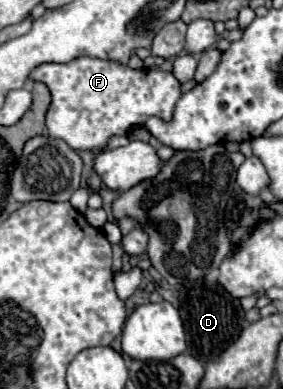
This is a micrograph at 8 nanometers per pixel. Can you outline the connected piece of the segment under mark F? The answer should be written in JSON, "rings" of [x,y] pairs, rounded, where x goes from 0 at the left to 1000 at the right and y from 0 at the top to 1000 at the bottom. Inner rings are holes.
{"rings":[[[276,147],[247,162],[155,162],[106,198],[163,213],[184,239],[159,311],[173,350],[233,362],[254,383],[332,393],[367,383],[382,352],[445,347],[452,332],[509,321],[523,301],[608,311],[622,260],[643,249],[636,208],[601,183],[459,177],[452,167],[339,147]],[[353,265],[375,265],[375,296],[339,296]]]}

